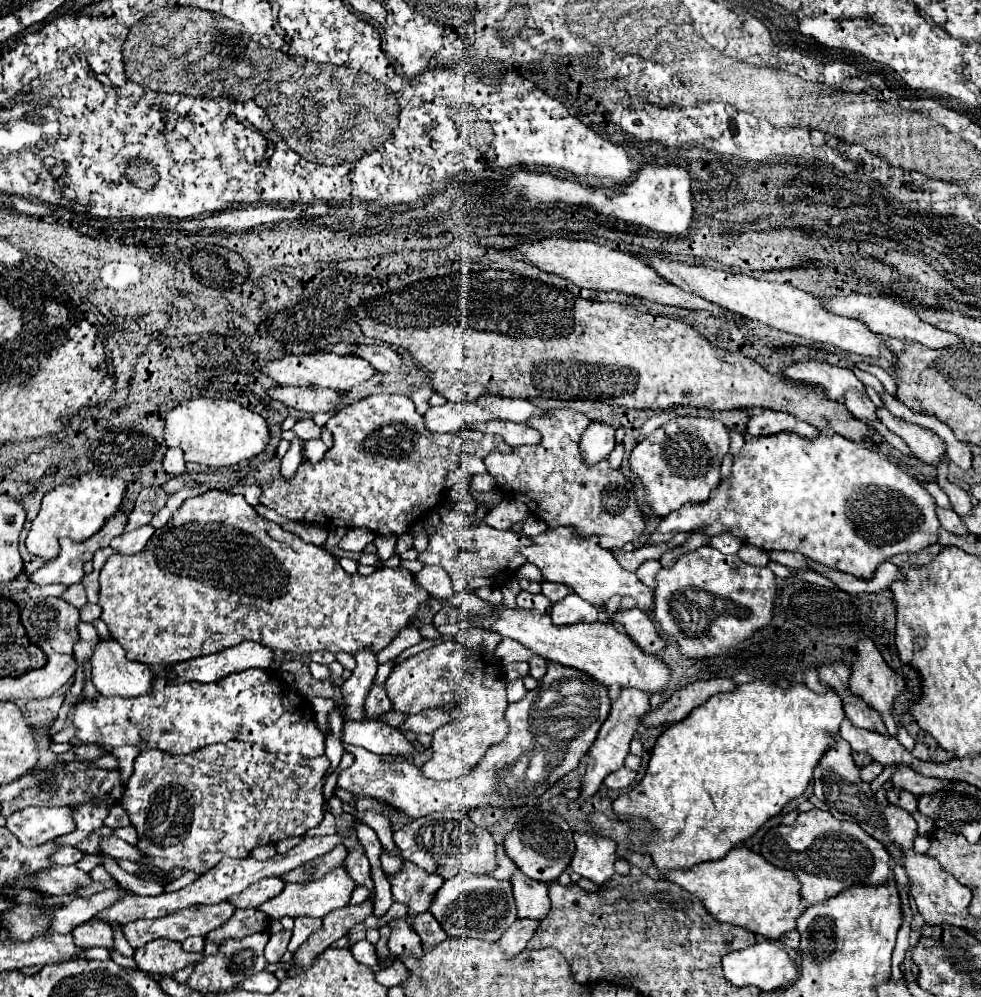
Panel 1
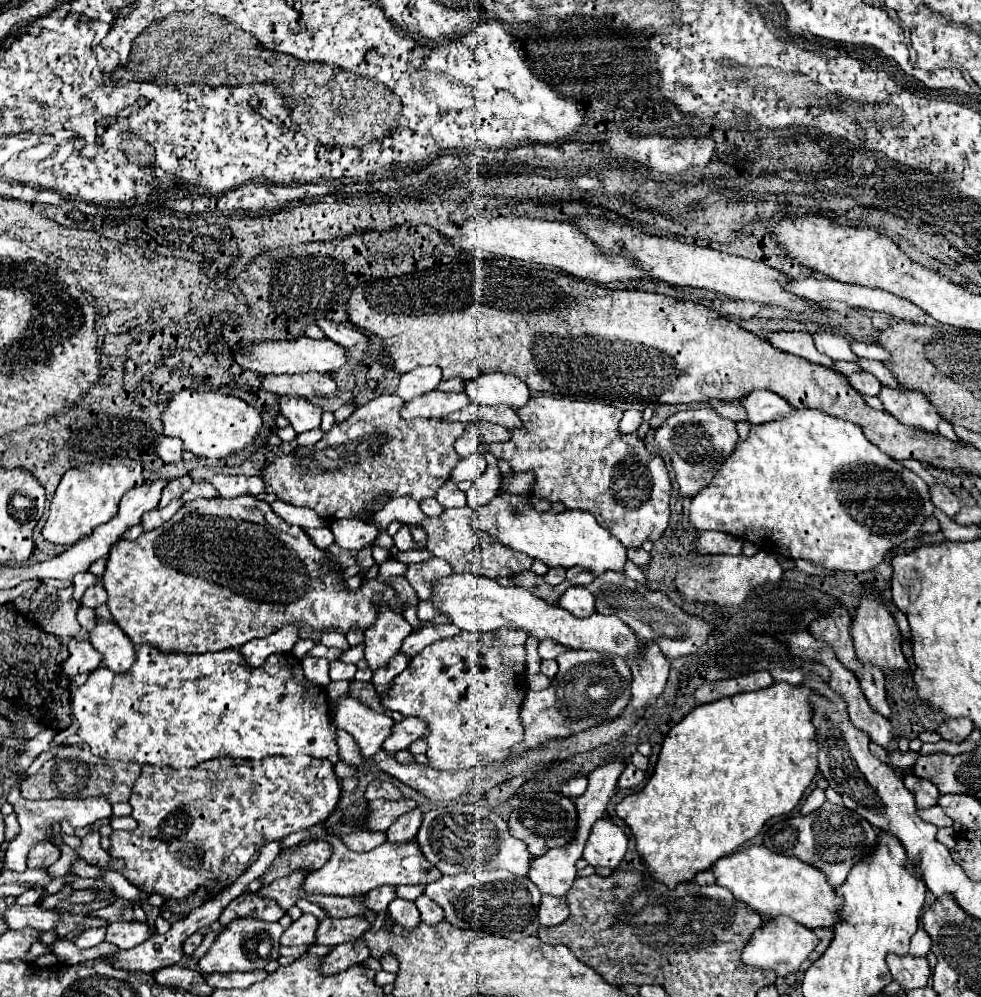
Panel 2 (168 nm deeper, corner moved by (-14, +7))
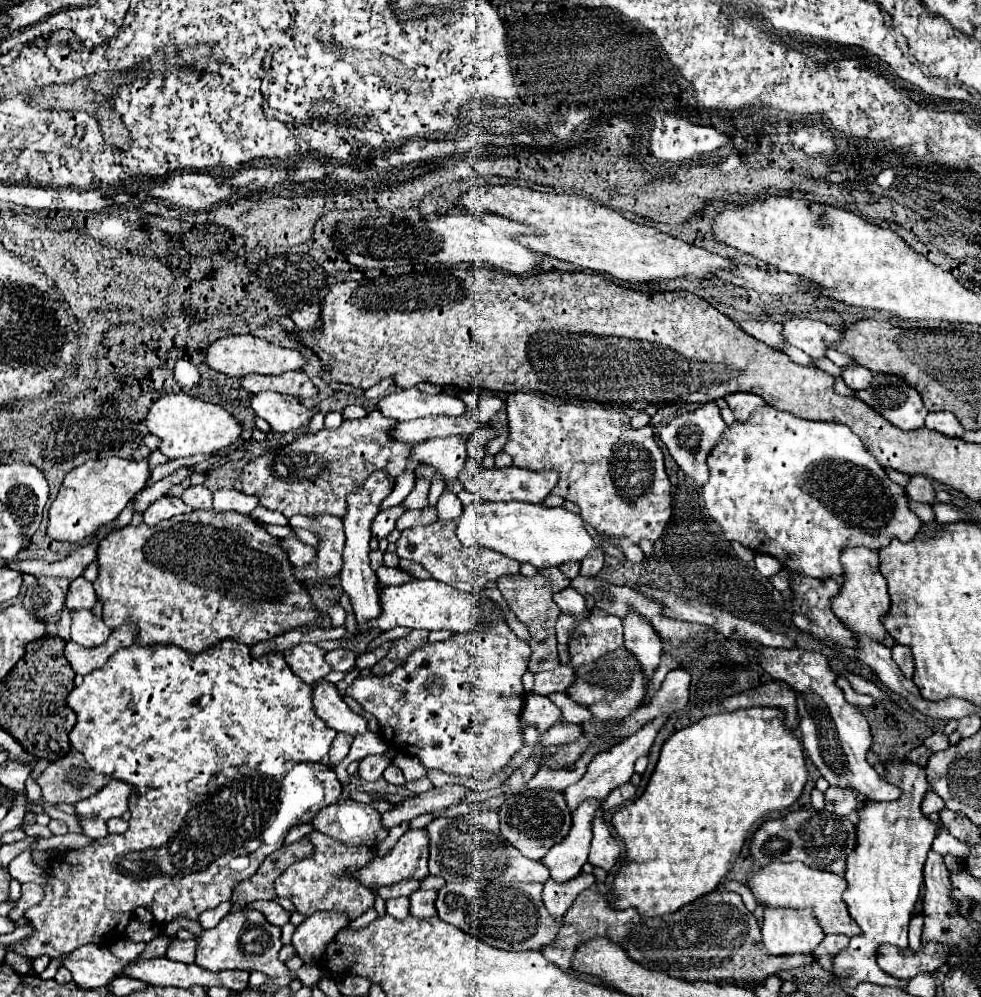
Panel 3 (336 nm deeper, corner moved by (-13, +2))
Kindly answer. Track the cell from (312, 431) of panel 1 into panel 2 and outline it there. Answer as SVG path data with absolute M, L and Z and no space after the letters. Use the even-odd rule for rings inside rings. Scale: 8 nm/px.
M282 395L278 397L278 405L280 405L280 415L288 419L288 423L296 433L320 427L322 409L312 405L310 401L304 401L302 397L296 395Z

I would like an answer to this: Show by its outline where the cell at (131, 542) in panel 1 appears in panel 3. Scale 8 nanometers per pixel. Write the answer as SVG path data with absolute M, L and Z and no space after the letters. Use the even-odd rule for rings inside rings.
M163 496L161 500L153 502L145 510L143 520L149 526L157 526L161 520L167 520L167 518L177 516L177 514L183 514L183 512L191 512L191 508L181 498L177 498L177 496Z

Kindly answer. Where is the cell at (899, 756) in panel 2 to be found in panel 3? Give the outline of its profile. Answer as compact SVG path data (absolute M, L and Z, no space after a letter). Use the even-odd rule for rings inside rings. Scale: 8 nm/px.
M919 746L919 748L915 748L915 750L911 750L911 752L909 752L907 762L913 762L913 764L917 764L917 766L925 766L929 756L931 756L931 750L927 750L927 748Z

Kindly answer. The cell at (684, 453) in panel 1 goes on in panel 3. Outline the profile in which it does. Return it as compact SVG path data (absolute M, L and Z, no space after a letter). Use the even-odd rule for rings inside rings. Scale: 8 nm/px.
M707 402L703 404L699 410L695 412L687 412L681 416L675 416L669 424L665 424L659 430L659 438L661 442L667 446L669 454L673 456L673 460L679 464L679 468L697 484L703 486L709 480L709 470L707 470L707 456L709 452L715 448L715 444L721 442L723 432L727 430L727 424L721 418L721 412L717 408L715 402Z

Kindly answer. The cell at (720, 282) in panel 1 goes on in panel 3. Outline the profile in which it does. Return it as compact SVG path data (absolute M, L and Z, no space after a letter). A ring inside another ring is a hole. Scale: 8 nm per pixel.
M477 186L461 196L459 204L471 214L491 212L529 226L539 228L541 236L521 236L521 244L565 262L571 262L583 270L609 274L625 282L657 282L675 278L699 278L717 282L715 270L731 270L735 264L729 258L711 254L703 248L687 244L679 238L667 236L651 226L635 224L623 218L619 212L603 208L581 196L545 194L531 188L517 186Z

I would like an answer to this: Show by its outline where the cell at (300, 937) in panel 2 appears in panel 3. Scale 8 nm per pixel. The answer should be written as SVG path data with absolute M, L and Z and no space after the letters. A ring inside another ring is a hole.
M317 912L309 918L305 918L295 934L291 944L295 946L297 954L307 962L319 962L325 954L331 940L337 936L339 930L343 930L349 924L349 918L337 914L337 912Z

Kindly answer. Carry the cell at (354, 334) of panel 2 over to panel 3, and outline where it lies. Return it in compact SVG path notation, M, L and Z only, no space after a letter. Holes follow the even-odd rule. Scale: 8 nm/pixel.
M303 306L301 310L293 312L291 314L293 322L297 324L299 330L309 330L309 332L315 332L315 330L323 330L323 322L321 322L321 308L319 306Z

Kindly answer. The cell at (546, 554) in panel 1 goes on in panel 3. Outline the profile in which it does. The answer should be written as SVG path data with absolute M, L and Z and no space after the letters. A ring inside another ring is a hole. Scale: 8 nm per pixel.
M477 500L463 508L463 514L457 522L457 538L465 546L485 546L517 562L529 562L535 568L581 562L589 552L601 552L601 548L589 536L579 514L567 512L565 508L545 508L543 504L529 502Z

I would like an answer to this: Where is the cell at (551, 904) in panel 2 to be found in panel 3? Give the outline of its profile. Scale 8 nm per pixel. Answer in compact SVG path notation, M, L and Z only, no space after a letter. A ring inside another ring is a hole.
M581 872L575 880L569 880L565 884L557 884L553 880L547 880L545 888L543 888L545 908L549 910L549 914L553 918L563 918L565 912L569 910L569 906L575 902L577 894L593 884L595 884L595 876L585 874L585 872Z

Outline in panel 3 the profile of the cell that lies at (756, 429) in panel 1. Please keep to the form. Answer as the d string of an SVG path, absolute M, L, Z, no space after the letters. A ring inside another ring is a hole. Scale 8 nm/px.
M747 392L729 394L729 396L725 396L725 400L727 400L729 408L733 410L733 414L735 414L735 418L737 418L739 422L747 422L757 408L765 406L765 400L761 400L761 396L757 396L757 394L747 394Z

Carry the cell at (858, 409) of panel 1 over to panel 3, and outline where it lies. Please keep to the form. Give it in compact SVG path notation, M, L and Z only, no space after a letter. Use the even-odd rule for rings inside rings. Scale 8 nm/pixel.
M849 364L845 370L843 370L843 380L849 388L853 390L861 390L861 388L869 388L871 384L871 372L859 364Z

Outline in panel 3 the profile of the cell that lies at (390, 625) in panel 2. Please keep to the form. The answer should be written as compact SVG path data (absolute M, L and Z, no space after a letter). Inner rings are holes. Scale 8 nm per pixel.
M373 472L357 492L351 492L347 496L347 514L343 516L347 540L345 540L345 550L343 550L341 586L351 596L359 634L363 634L363 636L369 634L369 628L365 624L381 614L381 602L379 602L379 592L377 592L377 574L371 570L371 564L369 564L369 552L371 552L369 540L371 540L371 522L379 514L379 504L385 500L385 496L391 492L391 488L393 488L393 484L389 484L385 472Z

